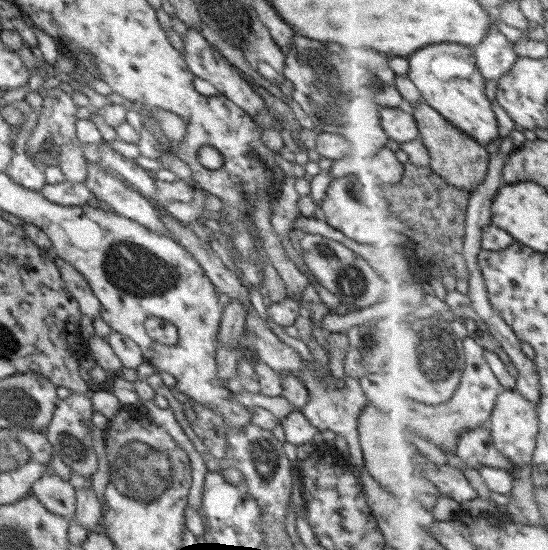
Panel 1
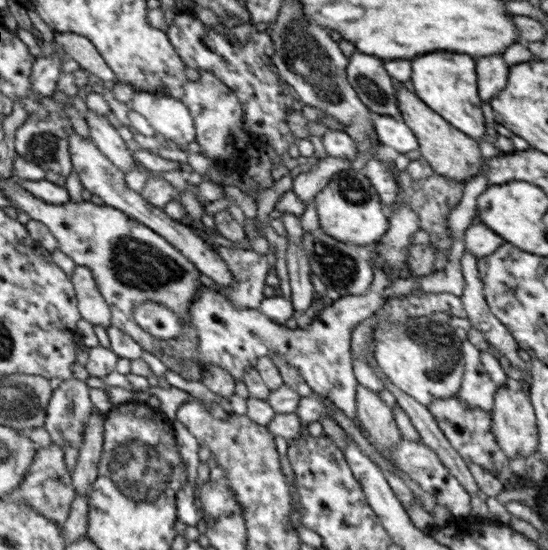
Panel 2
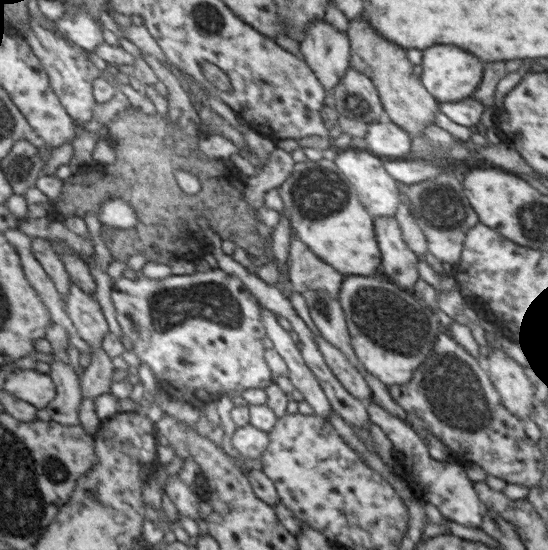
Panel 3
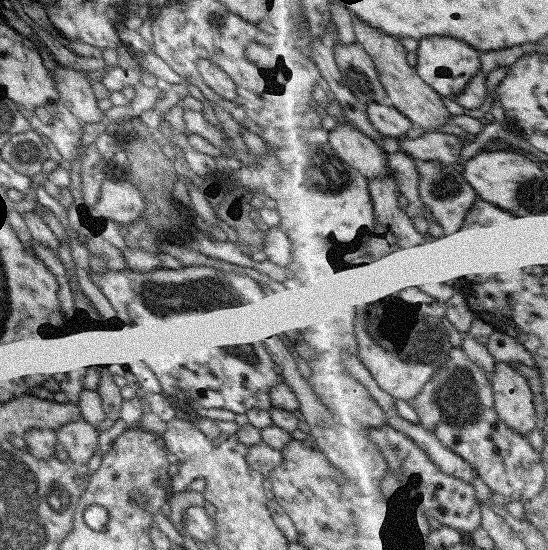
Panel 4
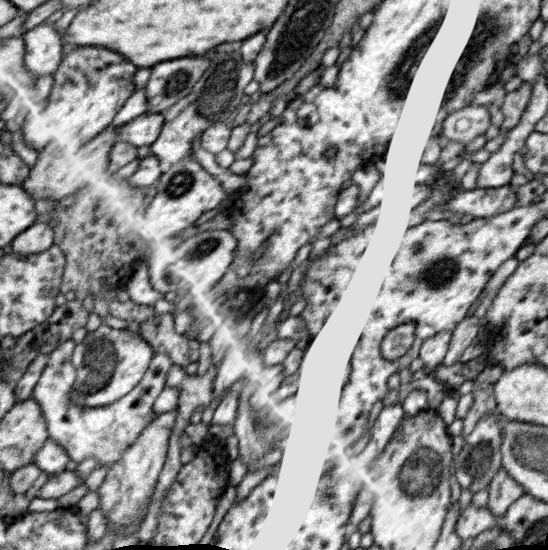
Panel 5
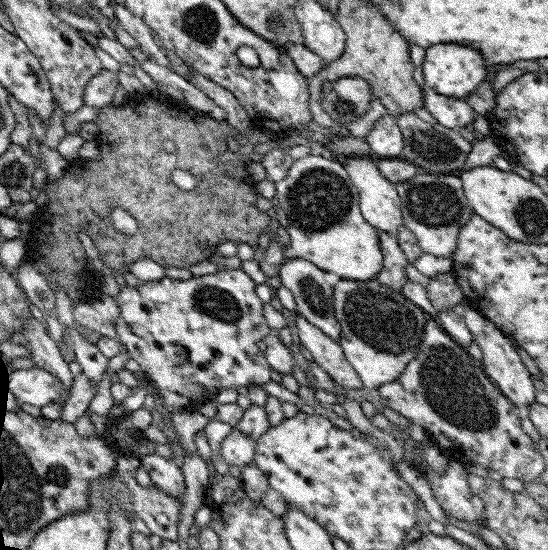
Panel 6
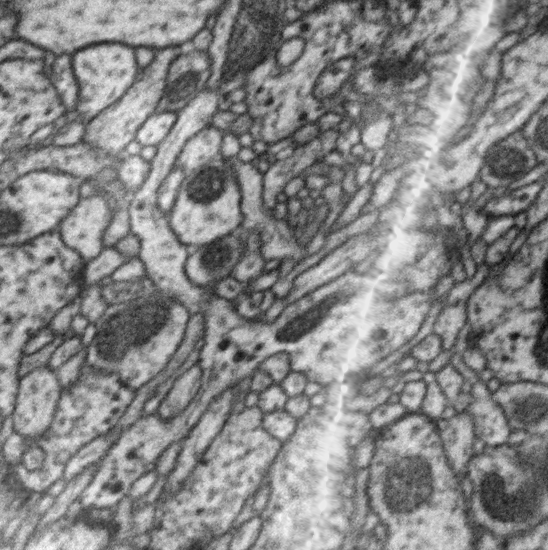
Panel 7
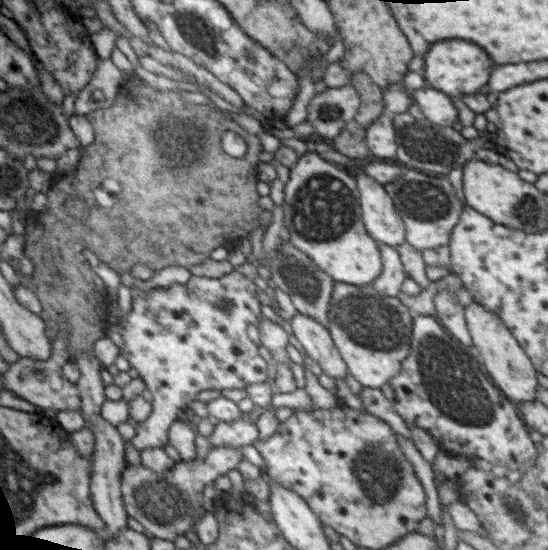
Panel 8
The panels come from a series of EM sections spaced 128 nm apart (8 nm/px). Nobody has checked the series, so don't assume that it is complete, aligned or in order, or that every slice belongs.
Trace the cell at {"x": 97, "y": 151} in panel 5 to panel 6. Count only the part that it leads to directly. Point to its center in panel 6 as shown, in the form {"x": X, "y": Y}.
{"x": 374, "y": 51}

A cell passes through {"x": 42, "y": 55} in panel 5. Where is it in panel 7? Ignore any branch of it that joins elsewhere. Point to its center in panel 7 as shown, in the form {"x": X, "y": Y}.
{"x": 61, "y": 76}

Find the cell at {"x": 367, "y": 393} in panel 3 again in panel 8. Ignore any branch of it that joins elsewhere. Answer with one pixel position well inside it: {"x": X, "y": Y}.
{"x": 316, "y": 338}

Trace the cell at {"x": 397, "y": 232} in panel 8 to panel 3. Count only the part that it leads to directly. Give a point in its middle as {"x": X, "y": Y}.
{"x": 378, "y": 191}

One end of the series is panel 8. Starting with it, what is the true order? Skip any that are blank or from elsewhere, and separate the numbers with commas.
8, 6, 3, 4, 7, 2, 1, 5

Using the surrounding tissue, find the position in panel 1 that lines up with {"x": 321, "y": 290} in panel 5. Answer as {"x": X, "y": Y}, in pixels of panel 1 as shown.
{"x": 217, "y": 294}

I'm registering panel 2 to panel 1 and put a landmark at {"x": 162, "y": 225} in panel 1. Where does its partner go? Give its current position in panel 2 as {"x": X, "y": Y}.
{"x": 162, "y": 219}

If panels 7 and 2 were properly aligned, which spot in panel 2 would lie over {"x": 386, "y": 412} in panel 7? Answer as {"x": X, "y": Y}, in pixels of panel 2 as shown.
{"x": 158, "y": 404}

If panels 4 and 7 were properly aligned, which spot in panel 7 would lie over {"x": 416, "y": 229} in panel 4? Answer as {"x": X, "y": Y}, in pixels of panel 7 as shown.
{"x": 130, "y": 247}

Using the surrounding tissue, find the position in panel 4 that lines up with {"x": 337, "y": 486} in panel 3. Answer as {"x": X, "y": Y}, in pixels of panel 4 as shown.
{"x": 343, "y": 518}

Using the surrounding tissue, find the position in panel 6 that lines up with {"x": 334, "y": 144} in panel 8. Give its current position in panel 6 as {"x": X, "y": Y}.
{"x": 334, "y": 144}

